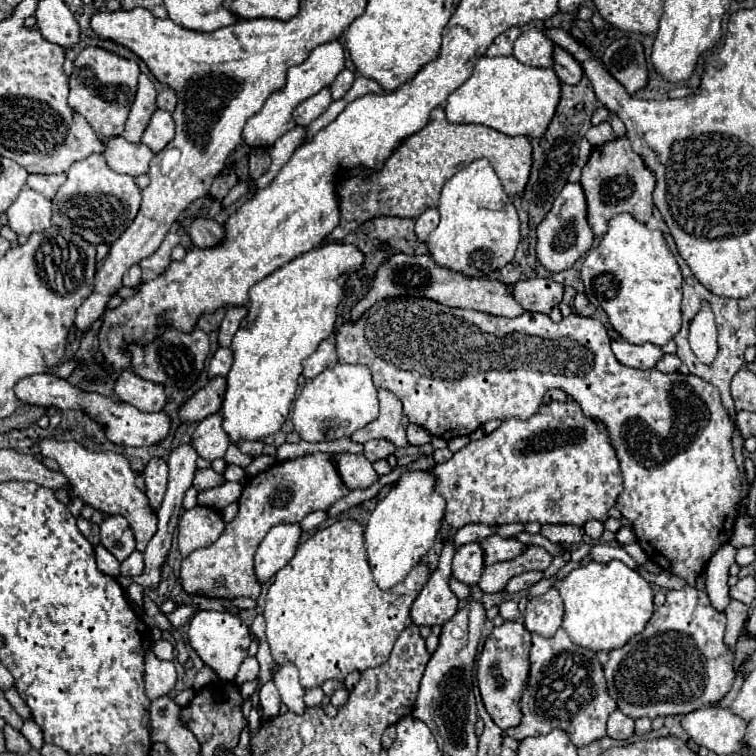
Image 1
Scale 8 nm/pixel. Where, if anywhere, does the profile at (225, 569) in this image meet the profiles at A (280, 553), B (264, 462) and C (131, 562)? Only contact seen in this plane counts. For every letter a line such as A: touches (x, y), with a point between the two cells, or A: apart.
A: touches (260, 543)
B: touches (264, 470)
C: apart

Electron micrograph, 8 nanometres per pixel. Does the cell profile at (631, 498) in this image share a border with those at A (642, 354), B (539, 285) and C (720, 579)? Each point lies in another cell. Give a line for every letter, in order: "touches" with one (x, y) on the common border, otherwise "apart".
A: touches (623, 363)
B: touches (536, 312)
C: touches (714, 554)

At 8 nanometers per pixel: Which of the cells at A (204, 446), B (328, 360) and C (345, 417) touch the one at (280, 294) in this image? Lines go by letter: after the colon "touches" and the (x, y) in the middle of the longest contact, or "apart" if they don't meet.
A: touches (224, 429)
B: touches (312, 352)
C: touches (293, 402)

